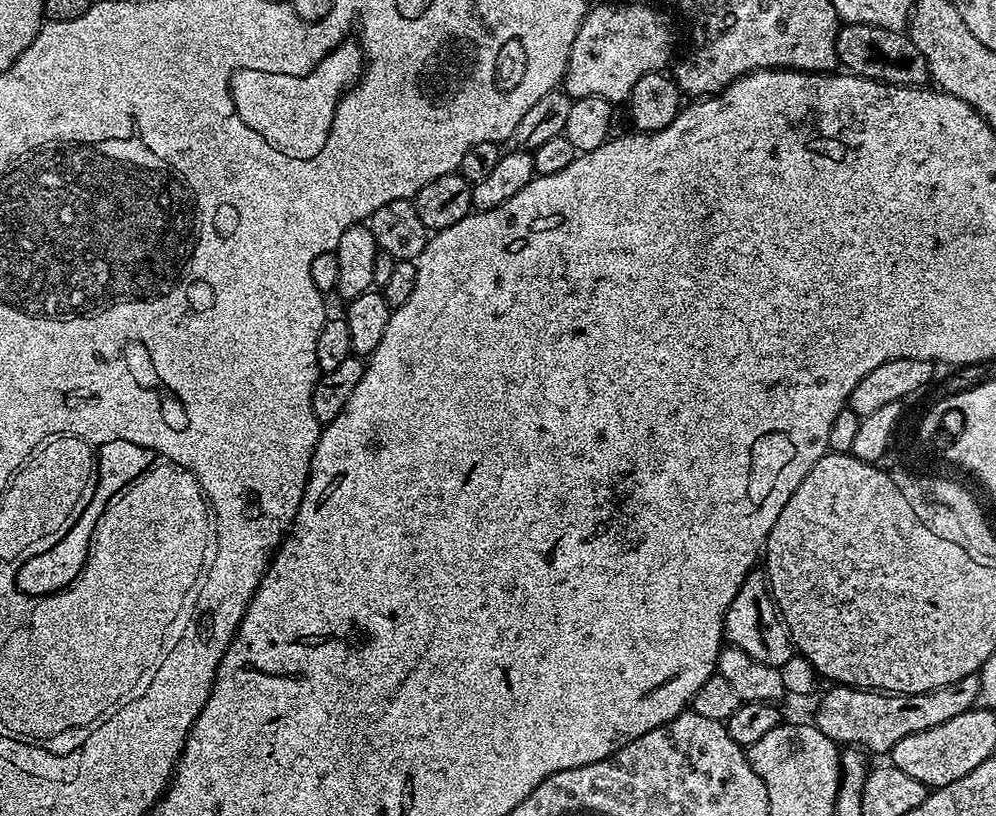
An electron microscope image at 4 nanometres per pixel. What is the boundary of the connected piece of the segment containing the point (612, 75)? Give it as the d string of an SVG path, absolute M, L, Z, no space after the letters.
M648 4L595 5L589 7L578 34L574 34L562 88L573 98L597 96L624 102L642 74L667 69L673 56L672 28L658 9Z

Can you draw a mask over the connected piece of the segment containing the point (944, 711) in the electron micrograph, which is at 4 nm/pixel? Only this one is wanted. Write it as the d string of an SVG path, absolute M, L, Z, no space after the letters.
M975 675L958 678L958 682L950 682L945 688L935 688L913 696L870 688L847 688L845 684L829 689L816 704L816 728L822 730L822 734L826 734L826 738L830 738L837 746L859 748L868 754L888 754L894 745L906 738L906 734L930 730L930 726L942 726L942 722L950 722L950 718L958 718L958 714L977 707L980 699L980 677Z

